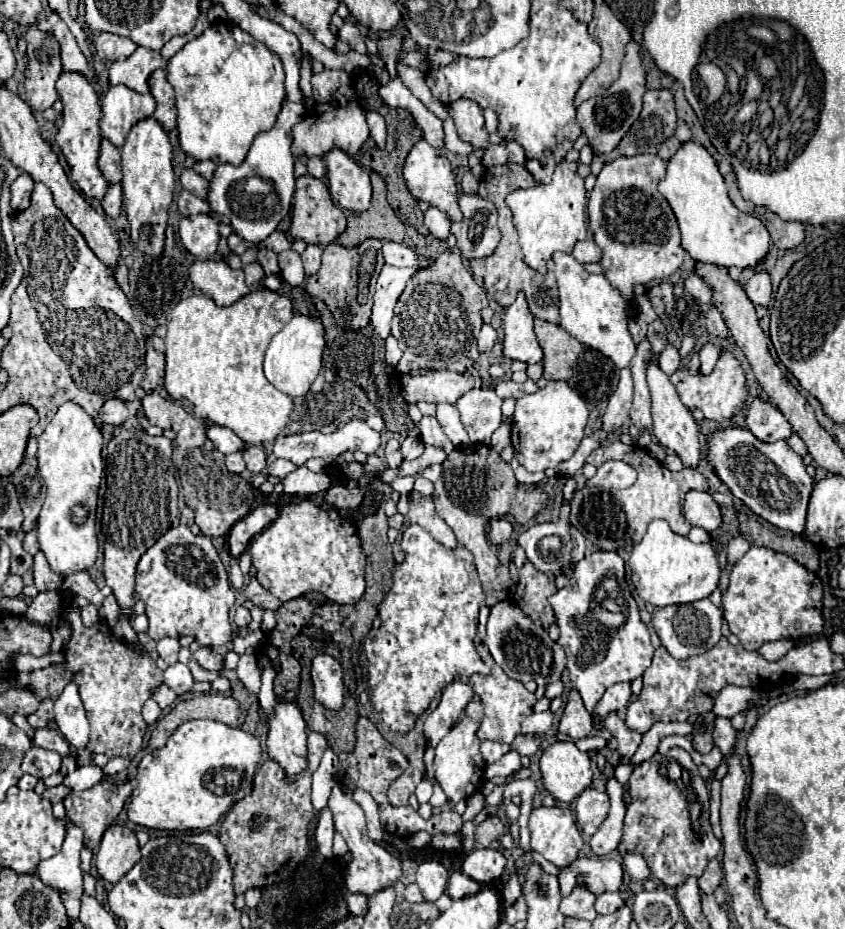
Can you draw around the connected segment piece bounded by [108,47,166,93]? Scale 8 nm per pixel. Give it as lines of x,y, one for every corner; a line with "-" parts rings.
138,47
132,57
112,63
112,67
108,69
110,85
126,85
138,93
148,93
150,87
146,85
146,81
150,73
164,67
166,59
162,59
158,51

